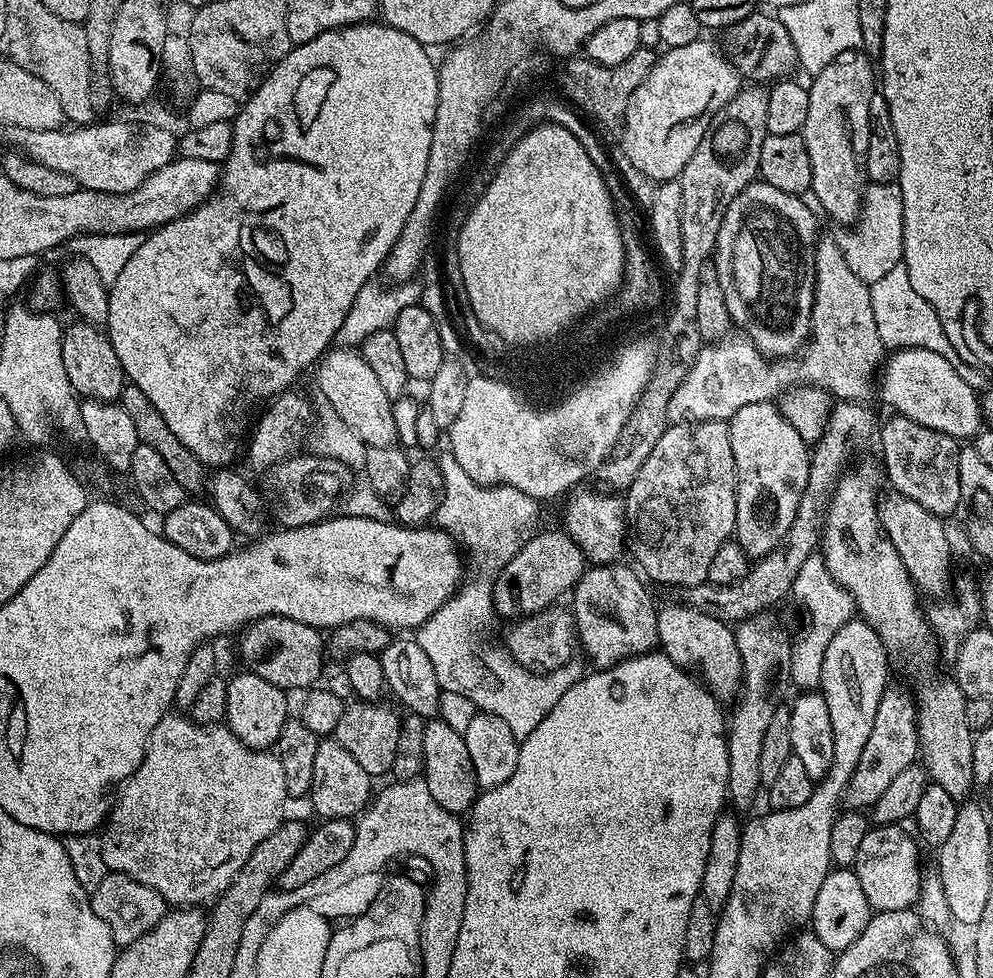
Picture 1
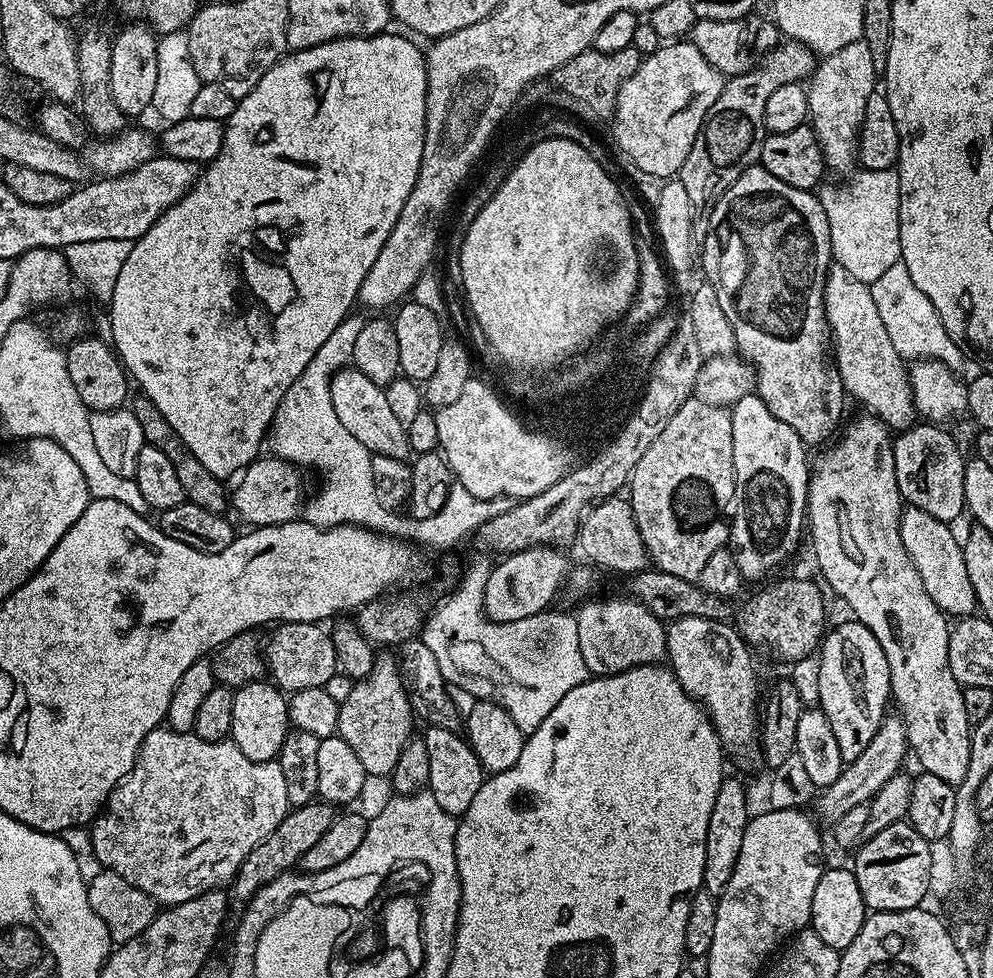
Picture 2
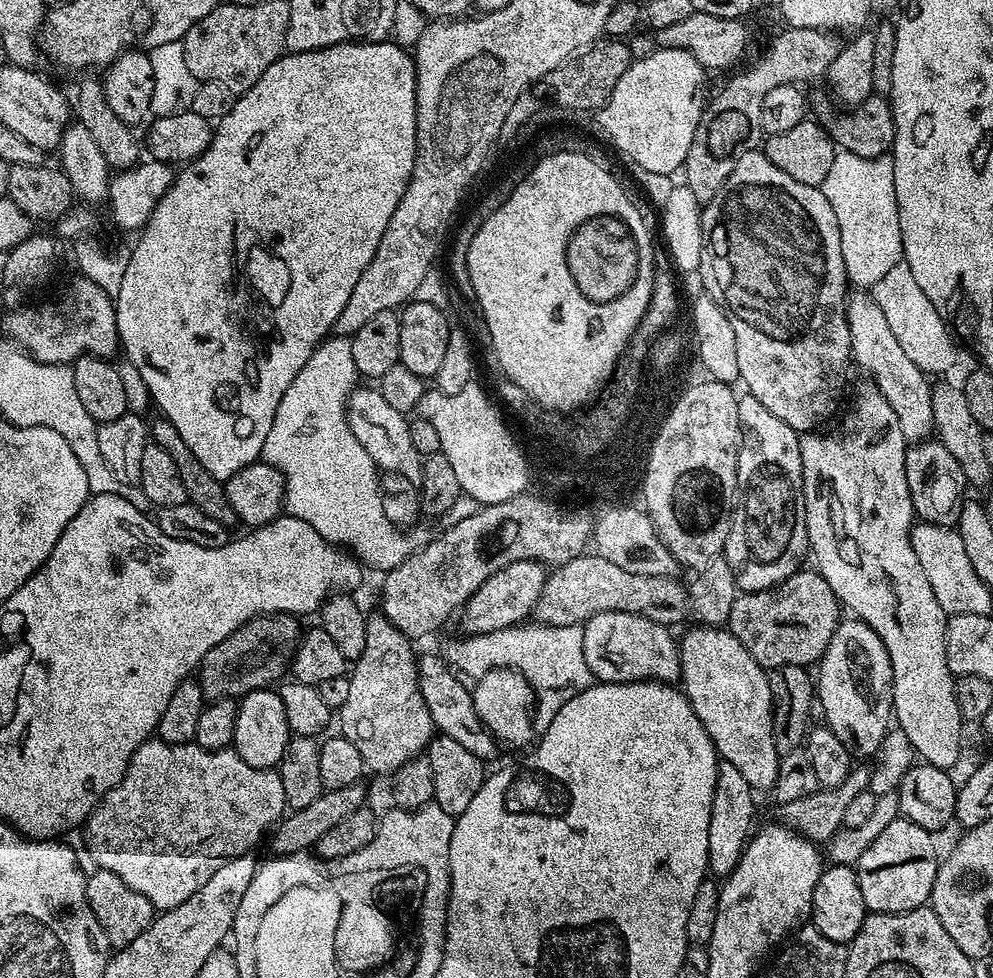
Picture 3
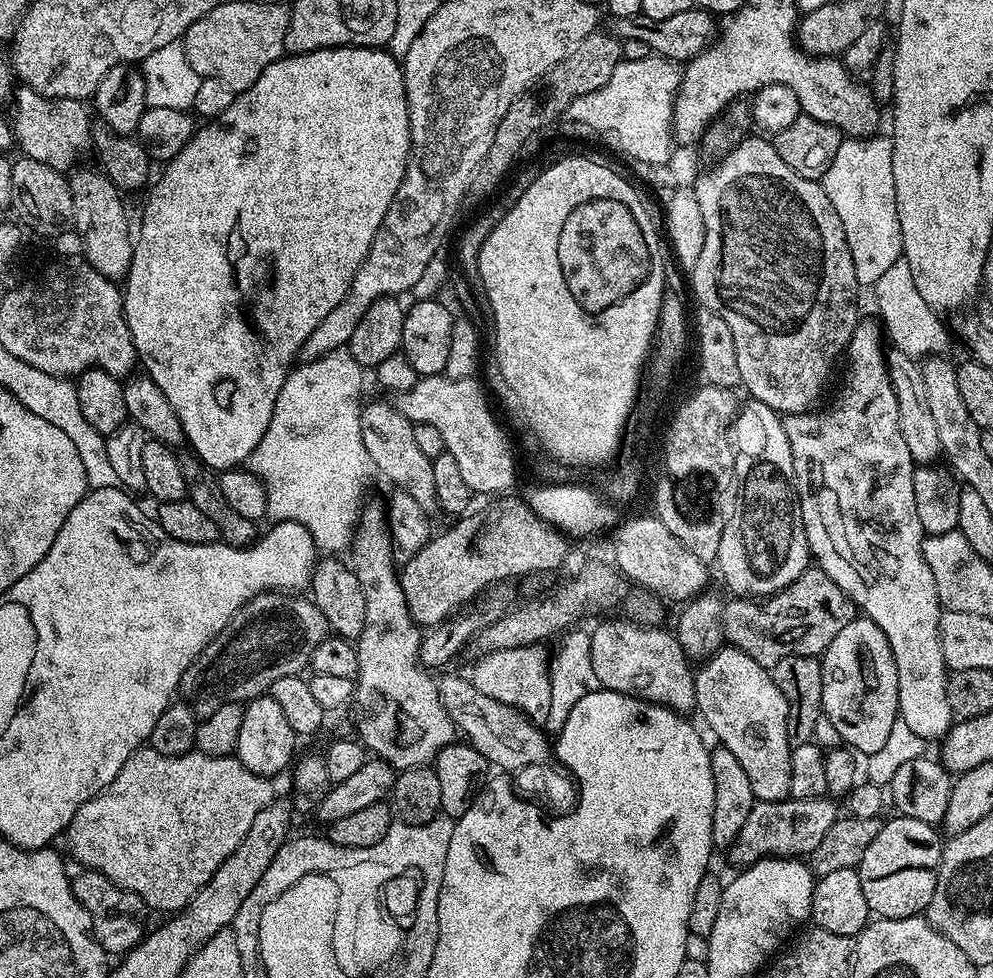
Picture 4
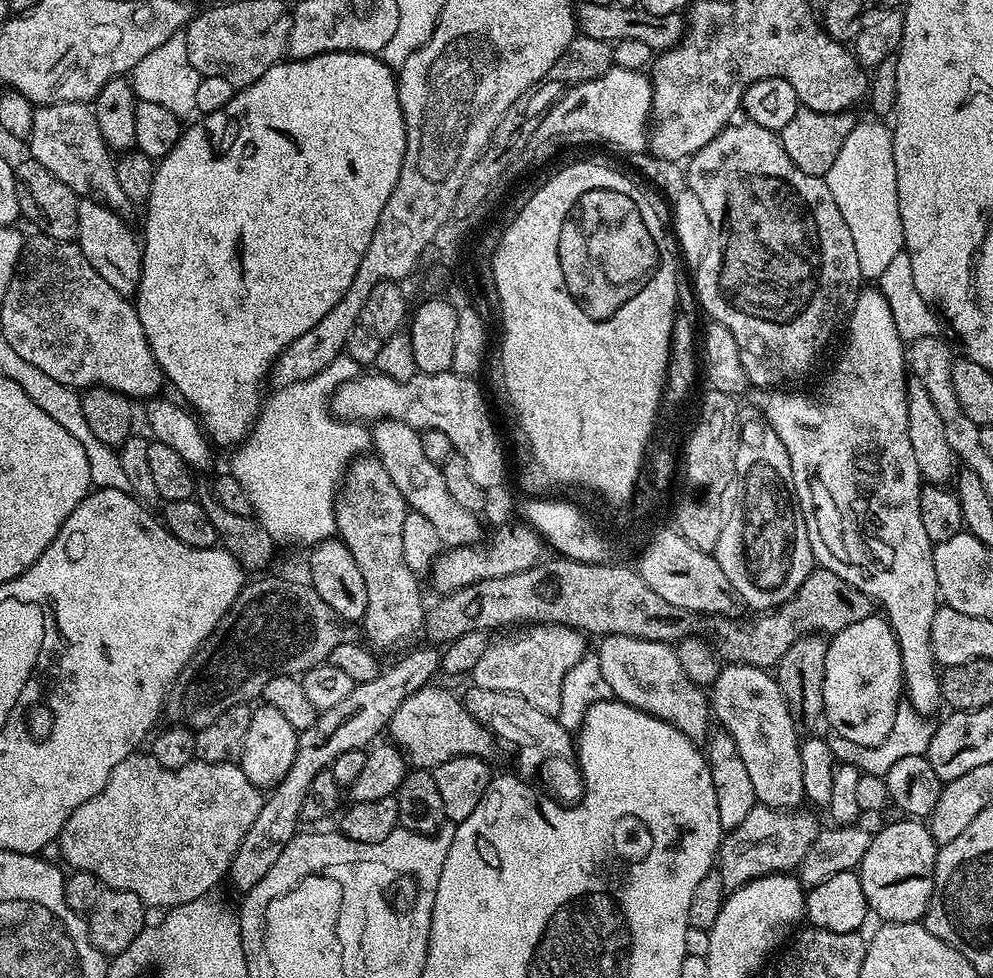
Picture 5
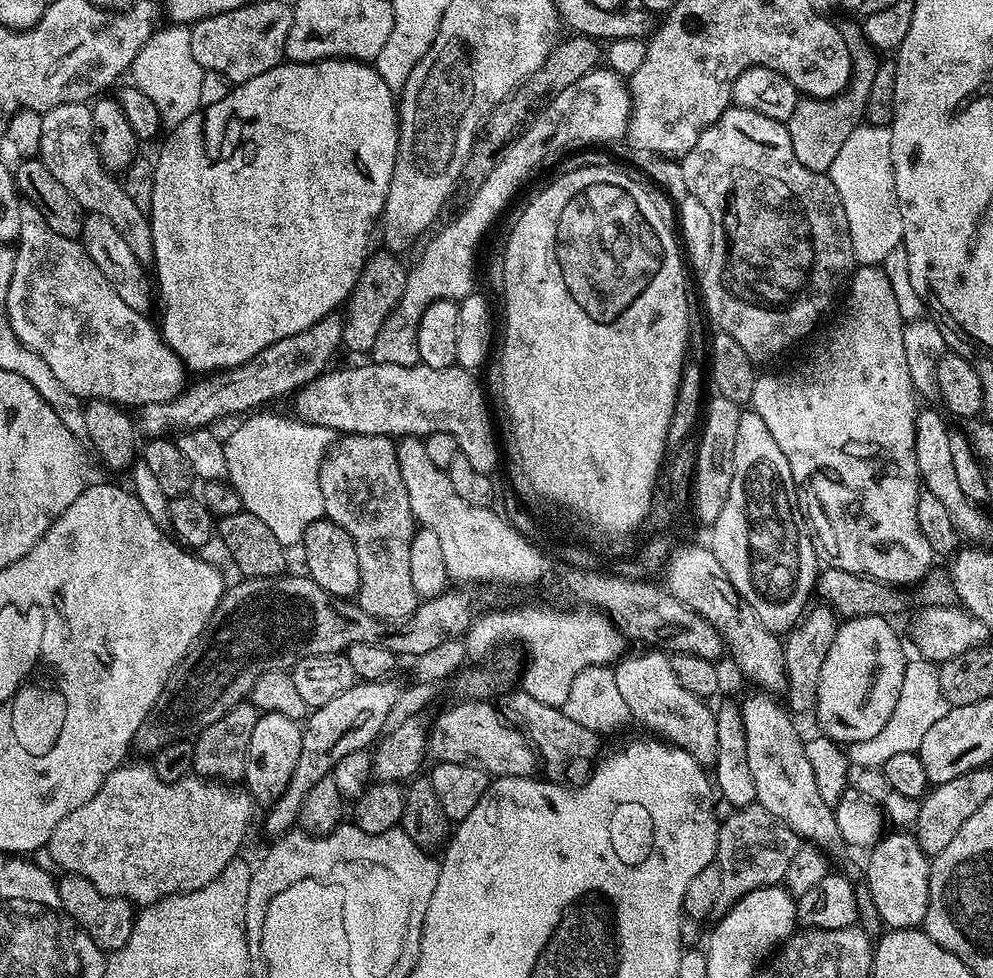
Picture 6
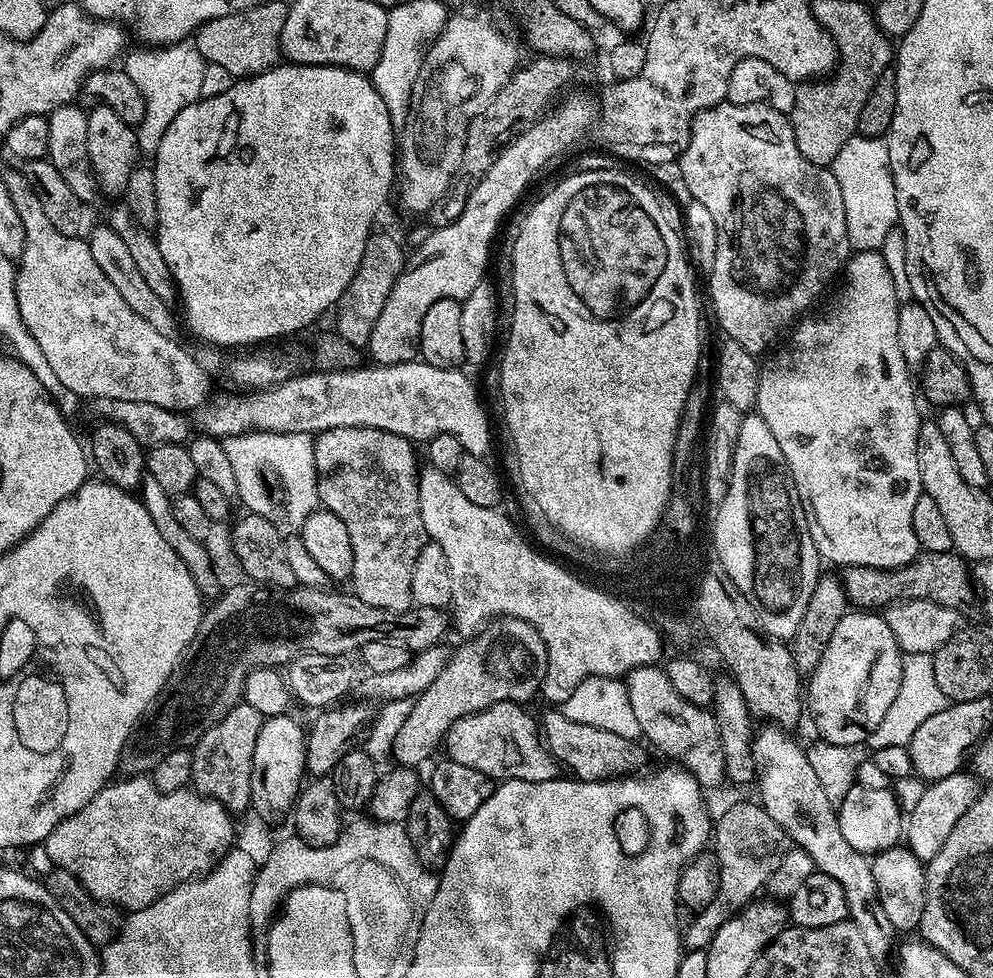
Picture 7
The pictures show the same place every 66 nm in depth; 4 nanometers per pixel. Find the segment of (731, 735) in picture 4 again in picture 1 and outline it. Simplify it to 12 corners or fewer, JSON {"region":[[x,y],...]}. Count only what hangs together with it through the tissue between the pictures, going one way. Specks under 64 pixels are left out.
{"region":[[680,602],[656,613],[659,651],[727,702],[744,679],[735,631]]}

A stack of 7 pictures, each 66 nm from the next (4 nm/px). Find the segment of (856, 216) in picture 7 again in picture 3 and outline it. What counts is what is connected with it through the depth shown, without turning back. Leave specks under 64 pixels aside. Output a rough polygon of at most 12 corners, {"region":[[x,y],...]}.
{"region":[[837,151],[821,188],[849,283],[903,259],[891,157]]}

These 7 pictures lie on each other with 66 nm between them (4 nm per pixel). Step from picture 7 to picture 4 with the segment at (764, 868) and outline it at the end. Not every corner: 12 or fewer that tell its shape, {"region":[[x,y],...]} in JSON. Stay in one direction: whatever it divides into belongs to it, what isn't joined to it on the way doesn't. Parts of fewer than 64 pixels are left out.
{"region":[[761,800],[726,856],[804,858],[838,819],[837,801]]}

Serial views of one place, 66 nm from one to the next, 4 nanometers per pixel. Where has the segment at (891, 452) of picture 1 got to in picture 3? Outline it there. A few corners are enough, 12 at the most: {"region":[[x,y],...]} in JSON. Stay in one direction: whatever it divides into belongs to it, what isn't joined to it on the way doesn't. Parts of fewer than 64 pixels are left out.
{"region":[[929,438],[906,454],[906,486],[923,523],[951,528],[966,481],[954,454]]}

